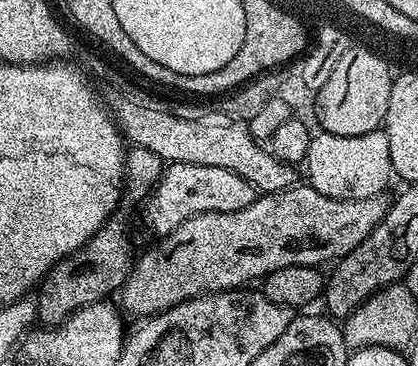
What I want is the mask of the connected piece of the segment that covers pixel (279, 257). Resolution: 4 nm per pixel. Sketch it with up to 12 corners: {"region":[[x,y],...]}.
{"region":[[307,183],[193,213],[118,291],[147,319],[282,267],[344,257],[387,192]]}

